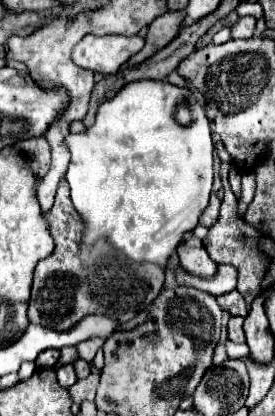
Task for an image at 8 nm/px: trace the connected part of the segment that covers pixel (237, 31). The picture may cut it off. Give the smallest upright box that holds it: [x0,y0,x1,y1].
[231,16,257,38]

